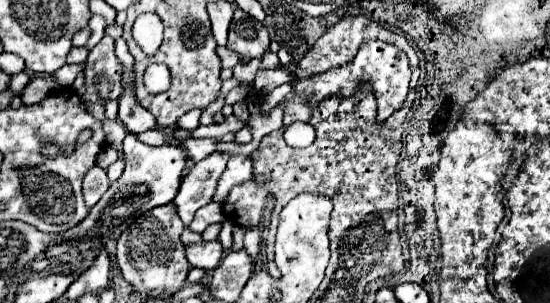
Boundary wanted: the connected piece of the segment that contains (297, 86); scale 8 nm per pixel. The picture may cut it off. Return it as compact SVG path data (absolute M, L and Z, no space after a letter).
M366 41L360 47L354 61L350 61L342 67L330 69L326 73L304 77L304 79L300 79L296 73L288 73L288 75L290 75L292 93L306 99L306 103L310 107L316 107L326 97L332 97L332 95L336 95L340 99L346 99L346 97L354 95L360 89L360 81L370 83L372 89L374 89L376 101L378 101L378 123L386 123L386 119L402 107L402 103L408 95L408 83L410 83L410 67L408 67L406 55L400 49L396 49L392 45L386 45L386 43L380 43L380 41Z

